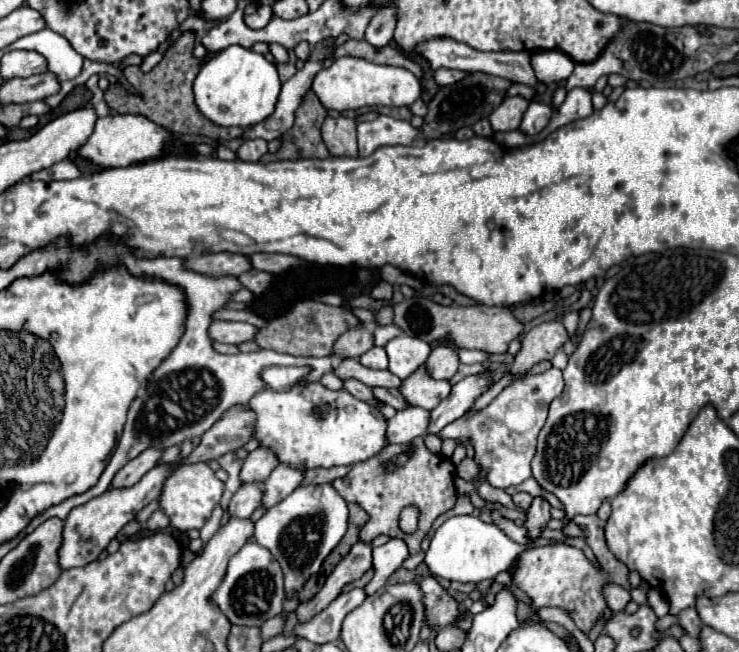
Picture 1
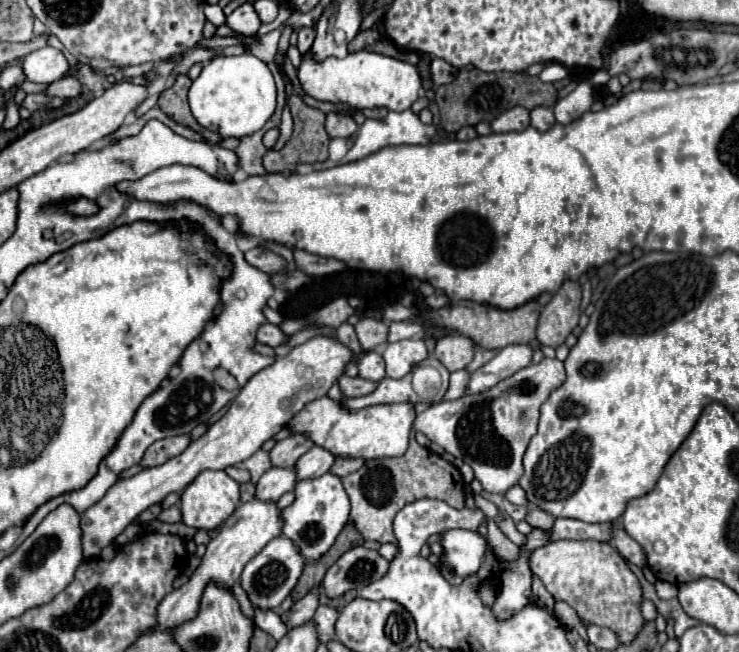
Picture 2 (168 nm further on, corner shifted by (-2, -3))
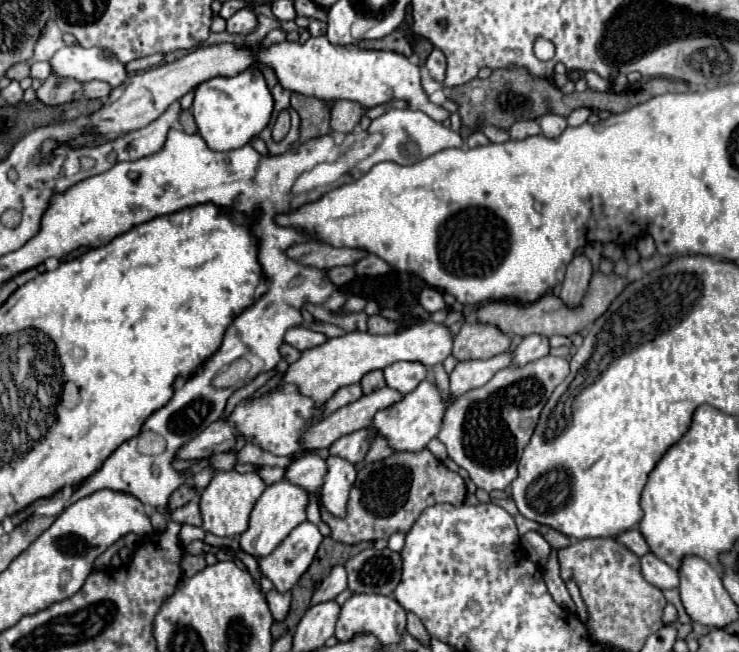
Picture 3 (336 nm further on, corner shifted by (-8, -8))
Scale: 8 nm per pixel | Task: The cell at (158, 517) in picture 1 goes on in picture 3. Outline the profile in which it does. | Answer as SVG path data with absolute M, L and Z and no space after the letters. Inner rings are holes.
M193 498L189 504L177 508L175 512L171 512L171 520L177 524L193 524L193 526L201 526L201 516L199 516L199 500Z

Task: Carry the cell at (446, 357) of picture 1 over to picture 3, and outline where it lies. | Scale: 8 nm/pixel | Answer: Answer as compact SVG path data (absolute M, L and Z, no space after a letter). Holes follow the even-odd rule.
M467 322L453 340L451 356L459 362L467 360L485 360L497 354L503 354L511 344L511 336L501 334L493 326Z

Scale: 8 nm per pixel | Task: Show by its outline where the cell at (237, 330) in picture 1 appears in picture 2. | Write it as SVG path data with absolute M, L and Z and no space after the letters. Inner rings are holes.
M265 323L259 327L257 331L257 341L259 343L265 343L265 345L271 345L271 347L277 347L277 345L283 345L289 337L277 327L277 325L271 325L271 323Z

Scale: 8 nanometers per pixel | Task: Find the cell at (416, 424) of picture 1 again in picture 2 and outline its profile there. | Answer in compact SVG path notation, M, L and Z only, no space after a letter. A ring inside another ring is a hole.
M543 357L539 363L531 363L531 365L523 367L521 371L513 373L511 377L501 379L501 383L497 383L489 391L483 391L477 395L463 395L455 401L441 401L441 403L431 405L429 409L425 409L423 413L417 415L413 429L425 433L433 443L443 447L453 457L463 459L463 463L467 463L473 469L475 479L483 485L485 491L505 493L509 487L519 483L519 477L523 473L521 459L523 459L523 451L527 449L529 439L537 433L539 407L547 401L549 393L553 389L557 389L563 381L565 381L563 361Z

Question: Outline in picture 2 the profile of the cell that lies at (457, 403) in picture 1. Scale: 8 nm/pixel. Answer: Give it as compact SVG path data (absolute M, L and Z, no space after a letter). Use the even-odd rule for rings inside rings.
M515 343L515 345L503 347L487 365L471 373L467 393L475 395L485 389L491 389L501 379L527 367L531 363L531 357L533 357L533 347L529 343Z

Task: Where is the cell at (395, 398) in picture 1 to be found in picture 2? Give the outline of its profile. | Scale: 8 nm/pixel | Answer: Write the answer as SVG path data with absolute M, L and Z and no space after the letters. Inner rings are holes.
M343 375L339 379L339 389L341 389L341 393L345 397L361 397L361 395L371 393L375 387L377 387L377 383L365 381L361 377L347 377L347 375Z

